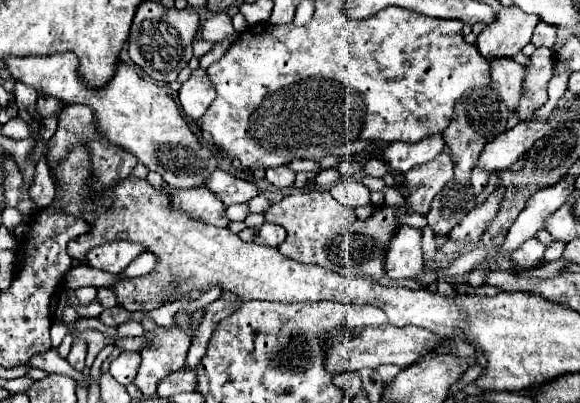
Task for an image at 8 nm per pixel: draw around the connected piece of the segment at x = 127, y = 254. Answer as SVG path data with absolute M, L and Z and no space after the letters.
M109 240L101 246L95 246L87 252L85 260L89 266L107 270L107 272L123 272L139 254L145 252L145 246L131 240Z

